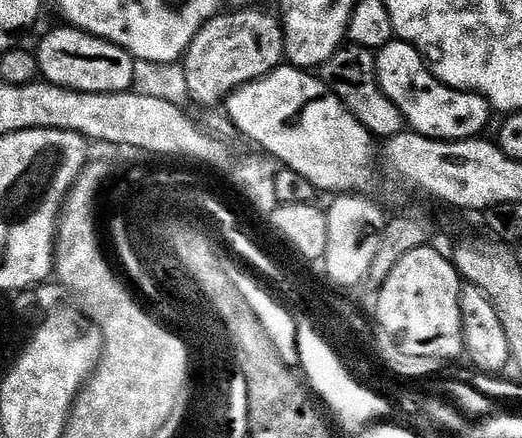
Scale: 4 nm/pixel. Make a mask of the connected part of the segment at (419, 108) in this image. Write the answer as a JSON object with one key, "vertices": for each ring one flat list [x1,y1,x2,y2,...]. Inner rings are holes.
{"vertices":[[392,39,384,49,378,50,375,53,375,74,383,94,401,111,404,122,422,137,431,137,434,141,470,141,482,134,479,132,486,127,487,120,493,116,491,104,481,95,464,93,462,89,449,87,435,78,427,68,426,60,408,41]]}

